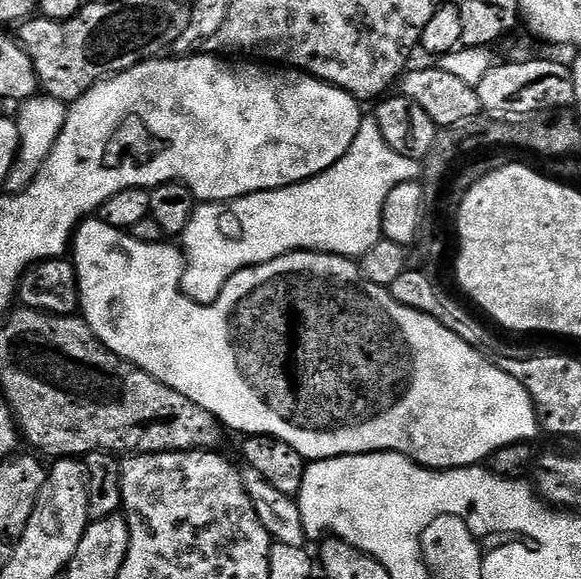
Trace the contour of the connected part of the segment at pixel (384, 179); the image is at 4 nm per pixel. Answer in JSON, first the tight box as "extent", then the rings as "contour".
{"extent":[182,118,423,304],"contour":[[[366,118],[352,146],[327,172],[287,188],[257,192],[242,196],[239,200],[220,204],[199,203],[192,214],[192,222],[188,222],[184,237],[186,273],[182,279],[182,293],[197,304],[213,304],[224,286],[240,270],[267,264],[287,256],[289,252],[328,252],[332,256],[362,257],[372,250],[372,246],[376,246],[378,240],[383,239],[382,211],[388,194],[392,194],[396,186],[417,181],[422,170],[423,165],[419,161],[396,154],[396,150],[384,142],[377,119]]]}

